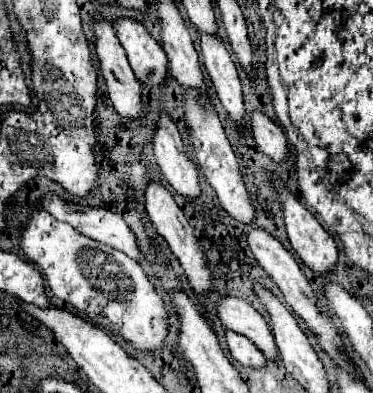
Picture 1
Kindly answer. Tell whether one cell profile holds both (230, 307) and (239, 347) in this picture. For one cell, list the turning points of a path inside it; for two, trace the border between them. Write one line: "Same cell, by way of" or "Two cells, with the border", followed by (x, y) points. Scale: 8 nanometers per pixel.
Two cells, with the border (227, 330), (240, 333), (240, 335), (244, 335), (244, 337), (253, 341), (254, 345), (264, 353), (267, 360)

